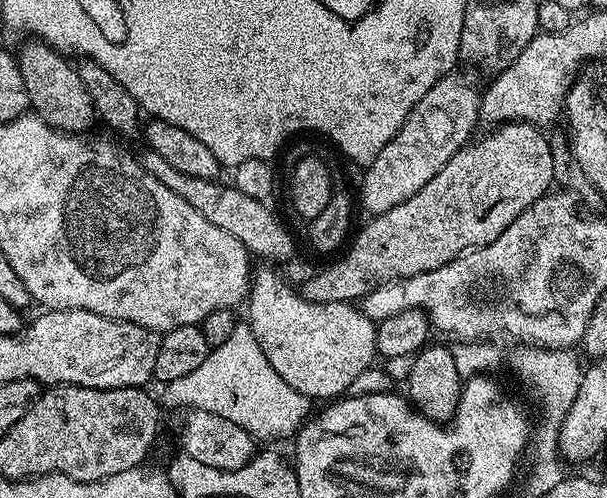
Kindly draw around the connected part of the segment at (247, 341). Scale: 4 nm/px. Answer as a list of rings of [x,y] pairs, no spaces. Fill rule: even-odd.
[[[238,323],[224,343],[212,346],[207,359],[203,359],[203,363],[199,363],[191,375],[168,382],[164,389],[167,396],[186,397],[192,408],[215,411],[215,415],[223,415],[223,419],[239,423],[239,427],[254,435],[282,433],[292,438],[311,413],[310,399],[291,387],[271,367],[267,355],[245,323]]]

